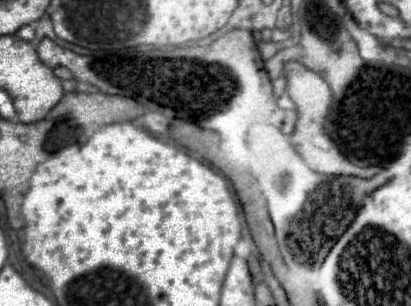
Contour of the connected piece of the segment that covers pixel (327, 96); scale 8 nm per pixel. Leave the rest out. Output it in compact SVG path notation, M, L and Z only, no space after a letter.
M296 61L286 63L284 77L288 81L286 83L286 93L296 103L296 109L298 109L298 121L296 121L296 129L292 133L292 145L302 155L302 159L310 165L310 169L318 171L318 173L326 173L326 175L354 175L354 177L362 177L362 179L374 177L378 173L378 167L368 167L368 169L356 167L354 163L350 163L338 151L338 145L330 139L330 135L326 135L324 123L326 123L328 111L332 107L332 89L330 89L330 85L318 73L302 67Z

